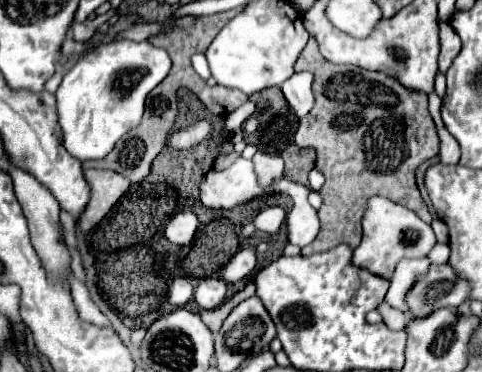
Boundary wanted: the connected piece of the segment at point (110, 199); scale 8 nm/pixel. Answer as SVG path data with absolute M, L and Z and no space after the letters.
M87 169L83 175L91 189L91 199L89 199L85 211L81 213L77 227L83 233L87 233L121 199L121 195L129 189L129 181L125 177L121 177L119 173L111 173L107 169Z

